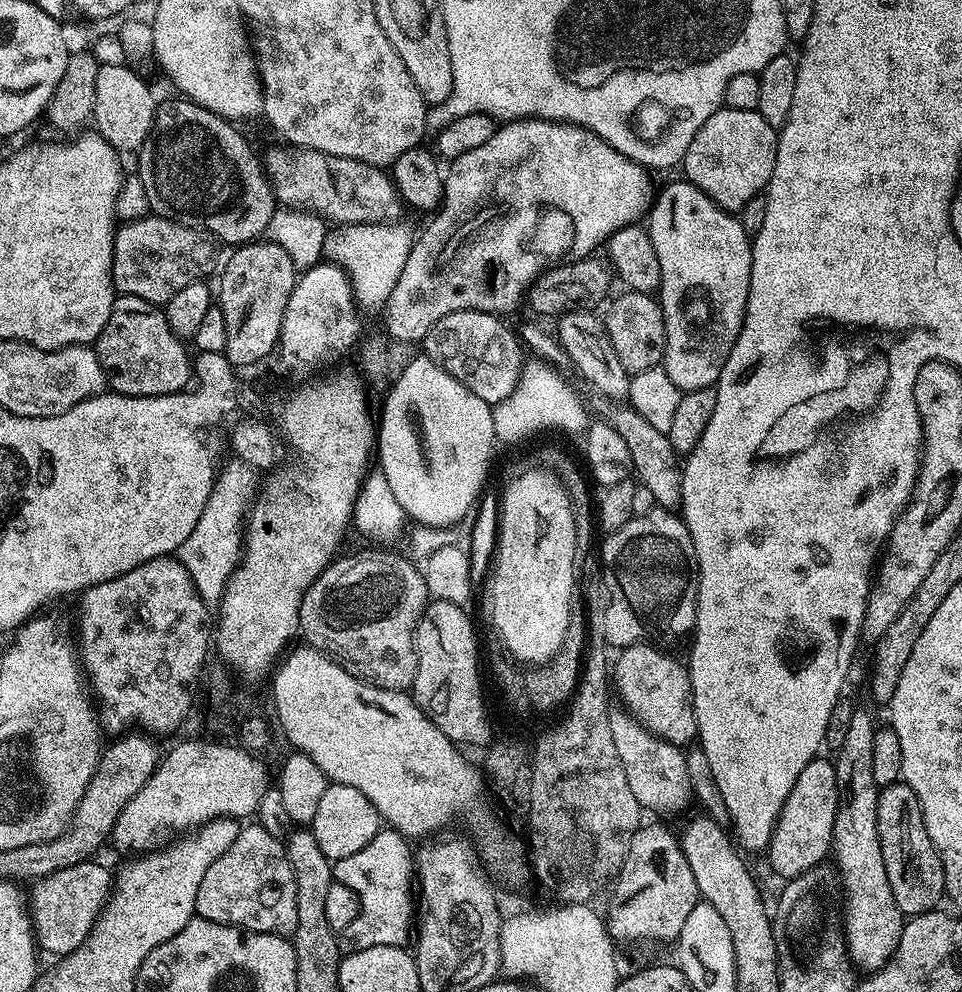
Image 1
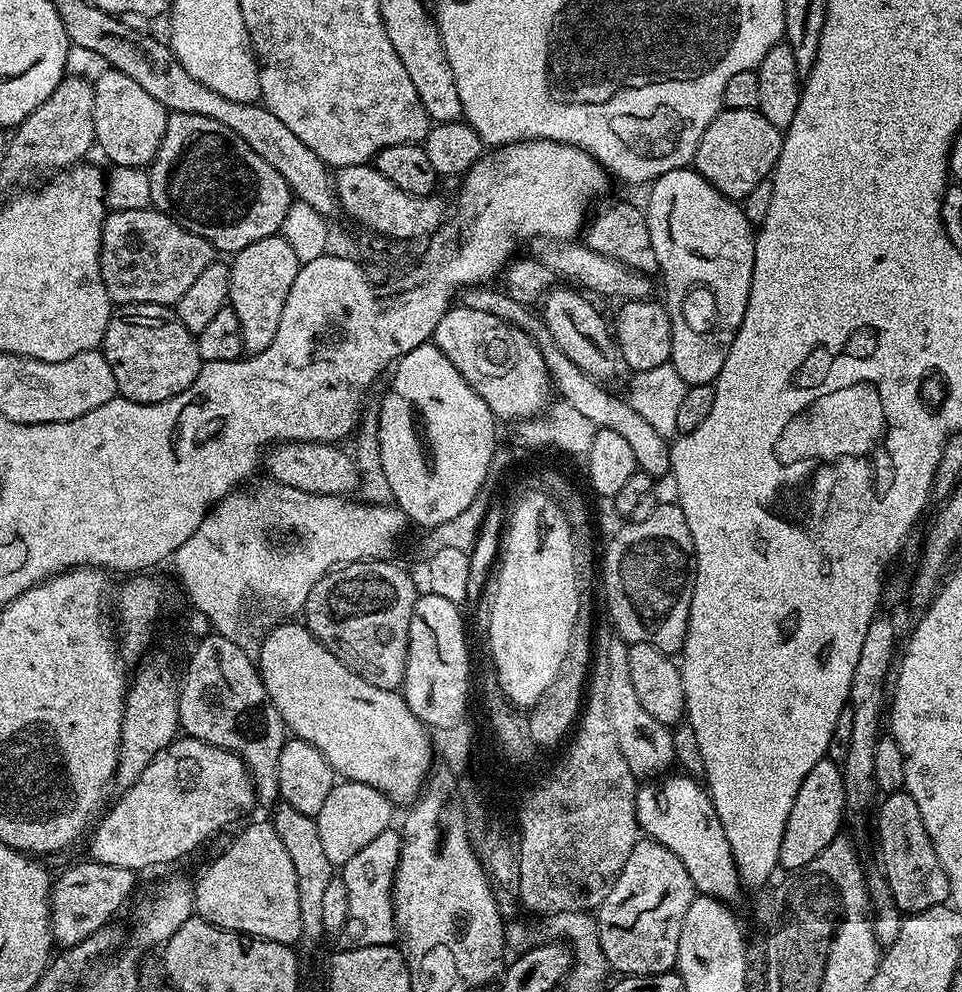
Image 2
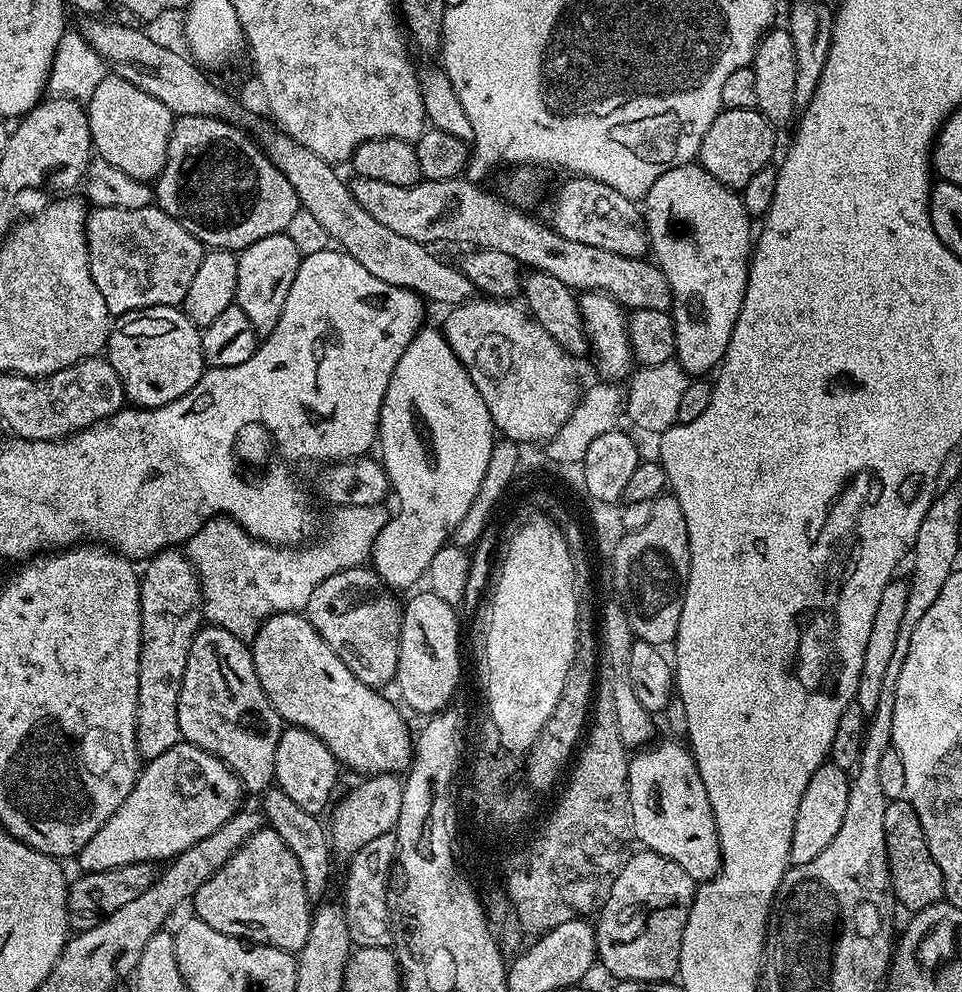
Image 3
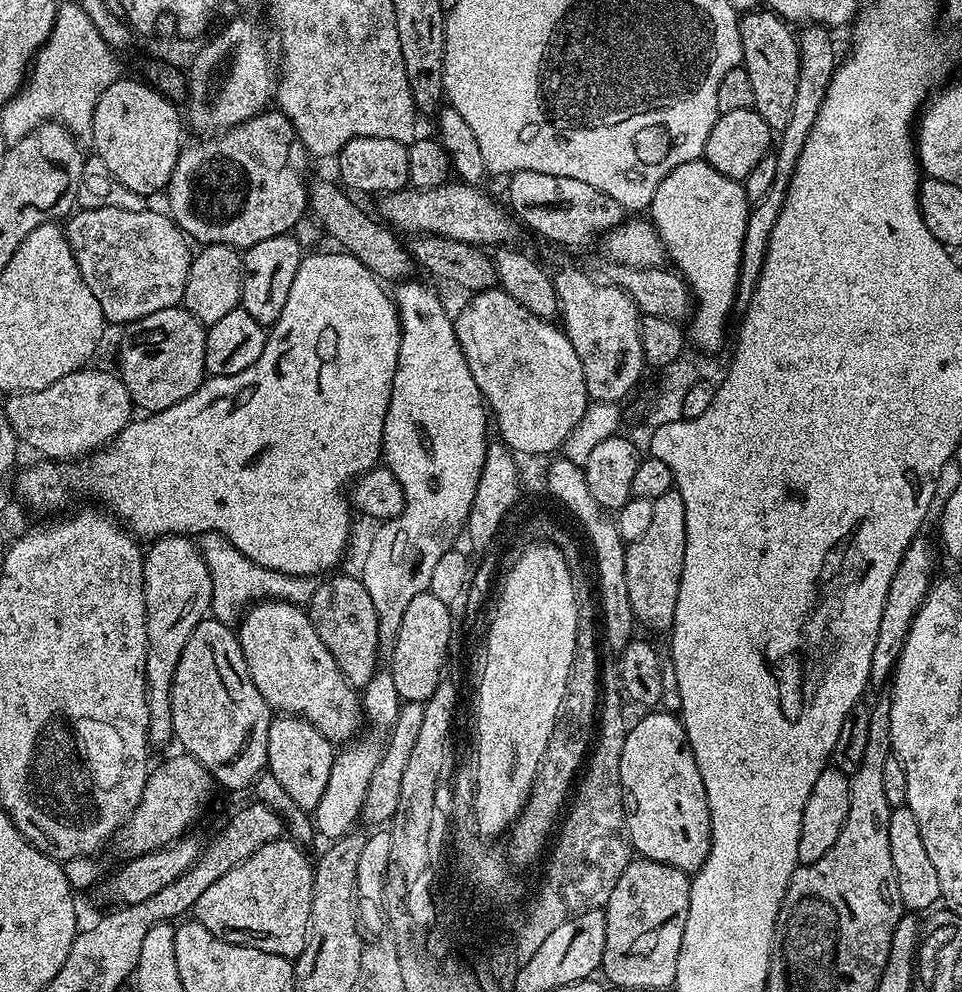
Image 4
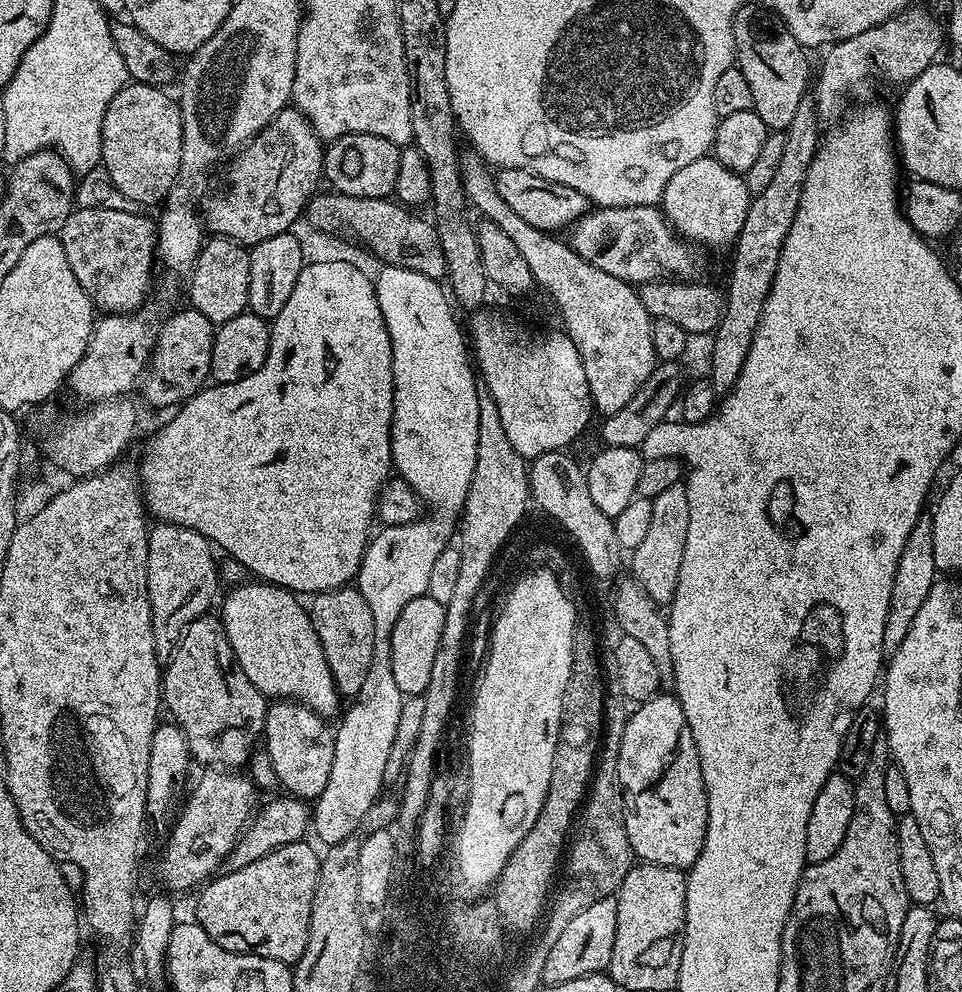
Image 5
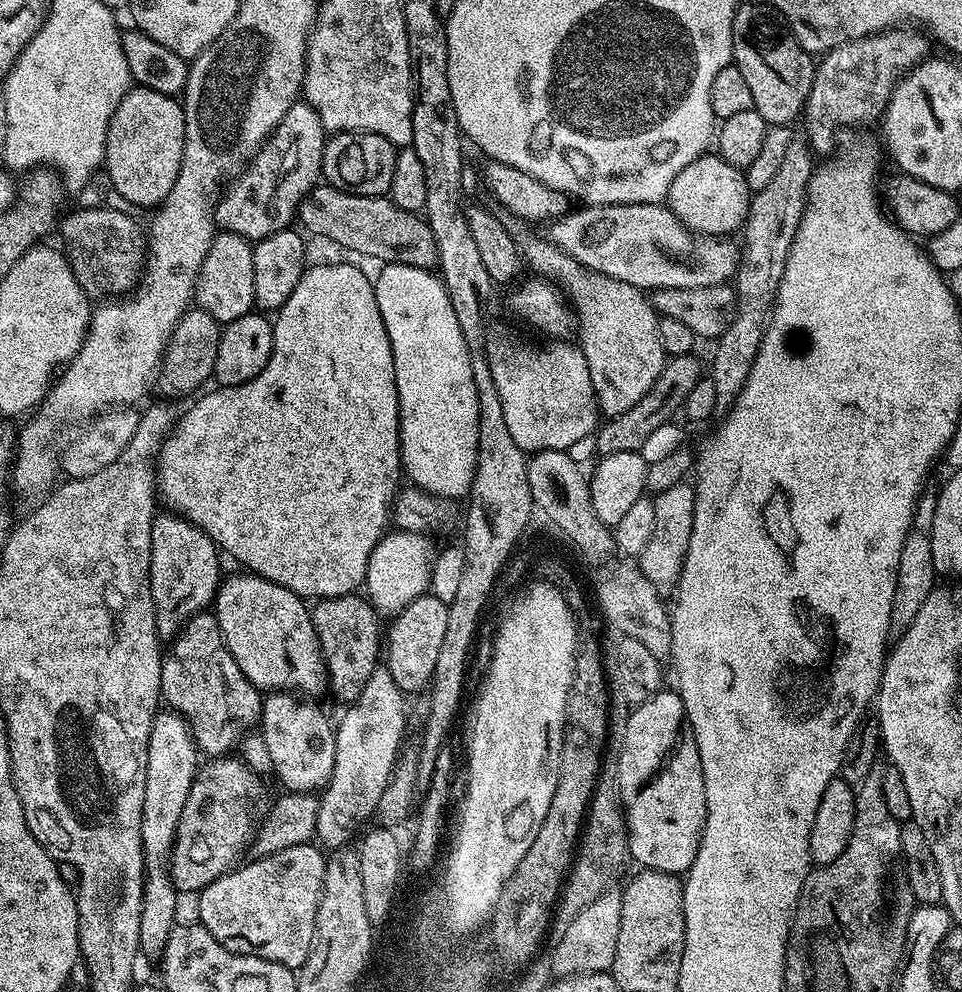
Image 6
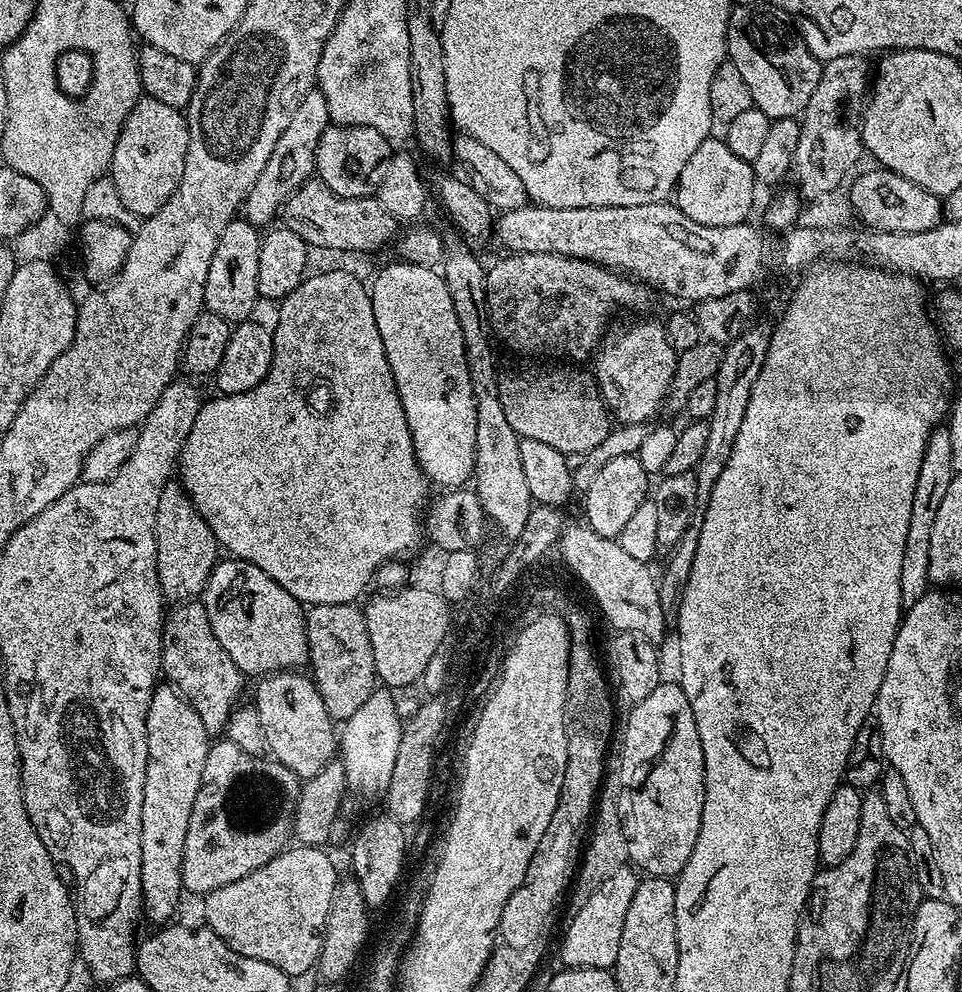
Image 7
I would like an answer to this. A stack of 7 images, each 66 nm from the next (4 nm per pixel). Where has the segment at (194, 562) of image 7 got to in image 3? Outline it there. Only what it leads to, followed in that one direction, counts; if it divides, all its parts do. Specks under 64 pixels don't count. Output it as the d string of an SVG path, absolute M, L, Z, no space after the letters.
M165 548L143 565L140 578L140 669L138 670L138 710L136 711L136 749L147 762L166 754L170 746L181 743L178 726L178 694L182 674L190 658L190 646L205 623L204 595L200 580L187 555L176 548Z

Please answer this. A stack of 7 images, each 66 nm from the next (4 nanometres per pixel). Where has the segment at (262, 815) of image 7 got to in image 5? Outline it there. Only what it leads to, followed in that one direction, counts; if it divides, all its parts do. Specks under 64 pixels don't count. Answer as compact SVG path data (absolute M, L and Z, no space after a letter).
M236 770L205 772L208 773L193 786L188 801L187 796L183 801L171 825L172 837L160 856L160 880L176 892L199 889L205 881L221 871L220 863L231 857L237 838L248 827L248 821L257 807L258 789L247 775Z

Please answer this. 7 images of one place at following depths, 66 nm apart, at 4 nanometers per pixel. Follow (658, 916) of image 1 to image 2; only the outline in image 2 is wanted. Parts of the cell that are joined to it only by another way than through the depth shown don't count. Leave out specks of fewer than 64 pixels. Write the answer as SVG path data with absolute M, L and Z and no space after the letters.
M637 839L630 858L626 858L626 866L622 866L622 874L618 874L610 894L606 894L594 916L609 969L624 976L653 976L673 971L682 918L686 918L686 910L690 910L690 902L697 895L686 866L678 862L678 854L666 850L656 840Z

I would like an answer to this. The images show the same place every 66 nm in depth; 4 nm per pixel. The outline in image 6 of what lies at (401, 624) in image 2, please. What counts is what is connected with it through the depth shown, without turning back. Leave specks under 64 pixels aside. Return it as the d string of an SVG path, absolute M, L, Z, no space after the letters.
M363 595L335 596L321 600L311 609L320 652L328 667L328 688L338 699L351 702L362 694L362 686L374 674L382 656L382 624L377 609Z

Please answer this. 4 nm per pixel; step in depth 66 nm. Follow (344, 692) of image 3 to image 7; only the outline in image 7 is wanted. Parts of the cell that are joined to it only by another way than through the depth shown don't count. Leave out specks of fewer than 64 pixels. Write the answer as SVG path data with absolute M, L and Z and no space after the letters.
M235 558L221 559L208 575L202 603L214 638L222 642L222 650L230 654L245 677L300 670L309 663L305 609L258 566Z

